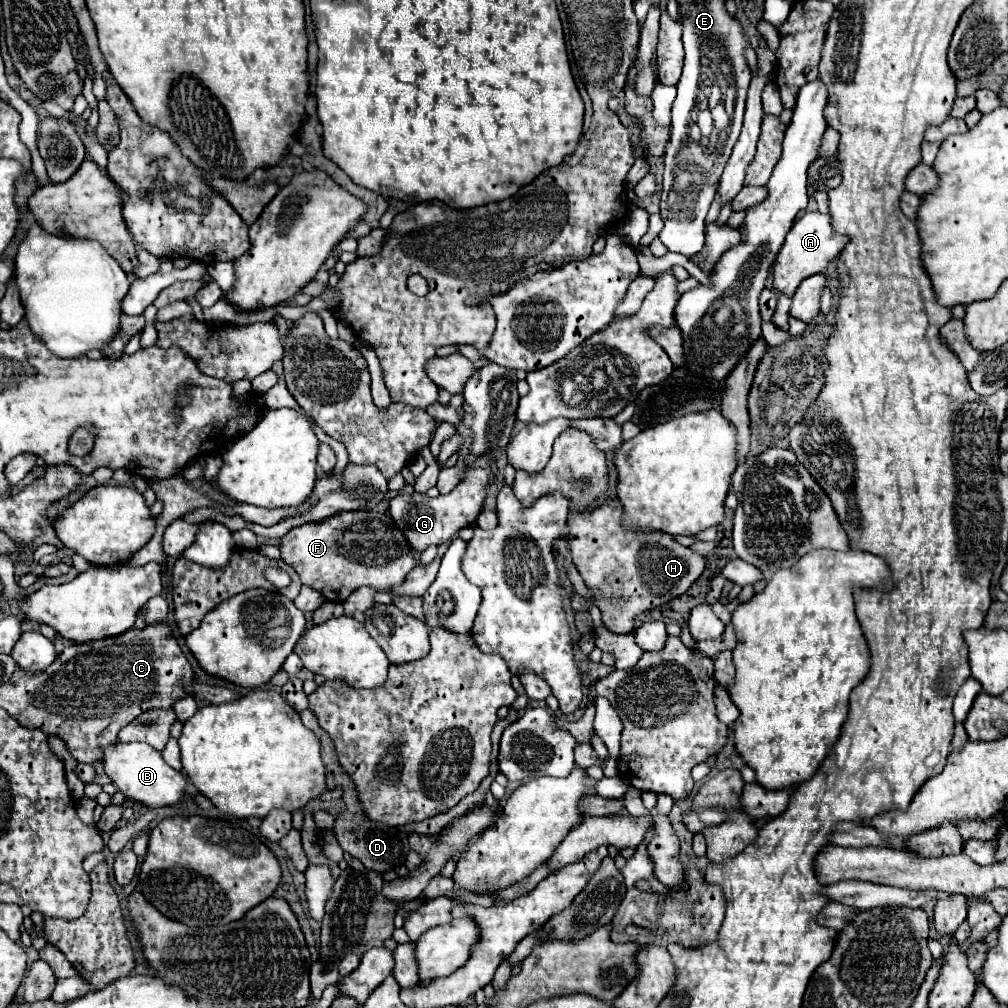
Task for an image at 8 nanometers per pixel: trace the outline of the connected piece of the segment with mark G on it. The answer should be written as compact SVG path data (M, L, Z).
M466 468L464 480L450 492L450 494L440 494L436 498L430 498L426 494L398 494L396 498L390 500L390 516L396 524L398 530L406 536L410 548L414 552L424 552L428 546L442 546L448 544L454 534L466 526L472 526L484 506L488 490L488 476L486 470L482 468Z

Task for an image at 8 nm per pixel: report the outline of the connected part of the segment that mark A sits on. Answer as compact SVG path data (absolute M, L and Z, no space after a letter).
M806 212L800 220L794 222L790 232L786 234L786 242L784 242L782 250L778 252L778 258L776 258L774 266L772 266L774 288L780 294L786 294L790 298L804 278L824 272L826 266L832 262L832 258L838 258L838 254L842 252L842 248L846 244L848 244L846 236L834 234L832 224L830 224L830 214Z

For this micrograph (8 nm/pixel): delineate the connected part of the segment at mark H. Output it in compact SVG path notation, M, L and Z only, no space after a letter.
M608 498L590 512L572 512L568 516L566 540L572 562L580 570L592 602L602 610L604 628L614 634L632 632L638 614L684 594L706 566L700 554L680 546L664 532L624 530L622 506L616 498Z

